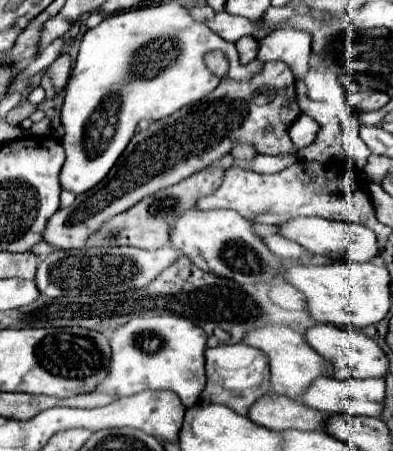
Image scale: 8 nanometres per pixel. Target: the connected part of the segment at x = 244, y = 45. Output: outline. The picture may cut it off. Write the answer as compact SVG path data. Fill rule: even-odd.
M245 36L239 39L235 45L239 53L240 62L243 65L250 63L256 58L259 48L259 45L257 45L257 39Z

